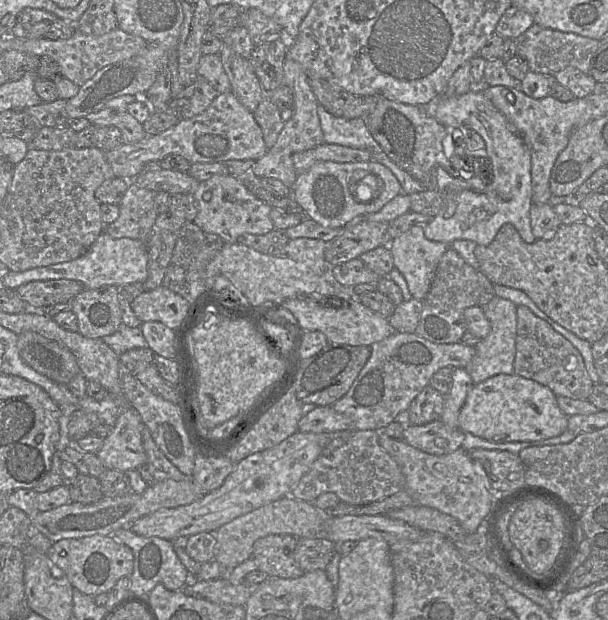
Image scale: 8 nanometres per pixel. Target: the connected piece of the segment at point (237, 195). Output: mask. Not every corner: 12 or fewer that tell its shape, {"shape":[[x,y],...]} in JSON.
{"shape":[[213,175],[192,195],[193,222],[225,243],[274,229],[272,207],[236,176]]}

